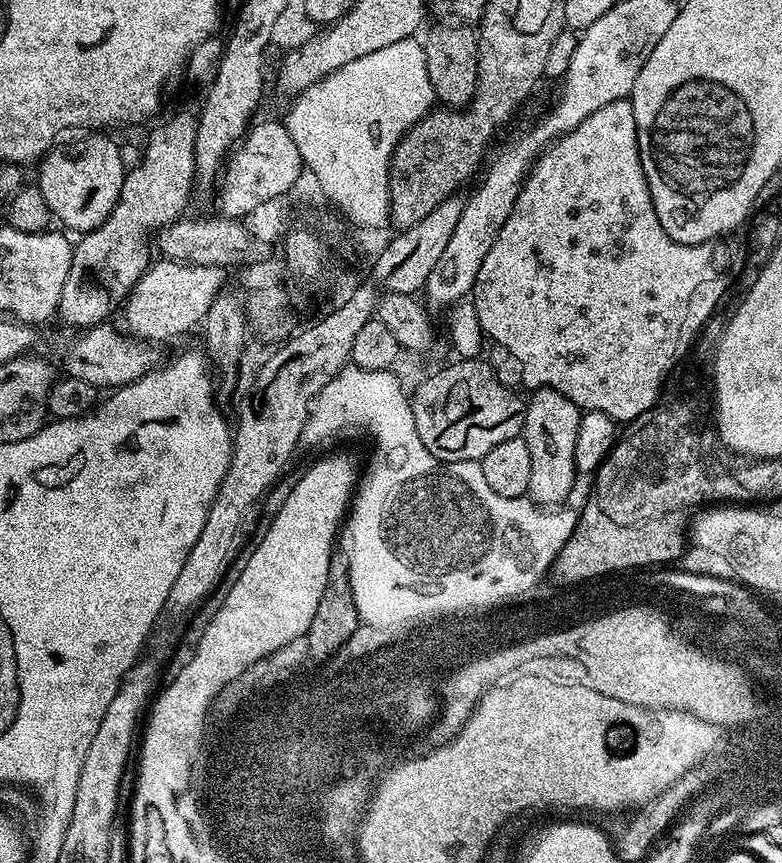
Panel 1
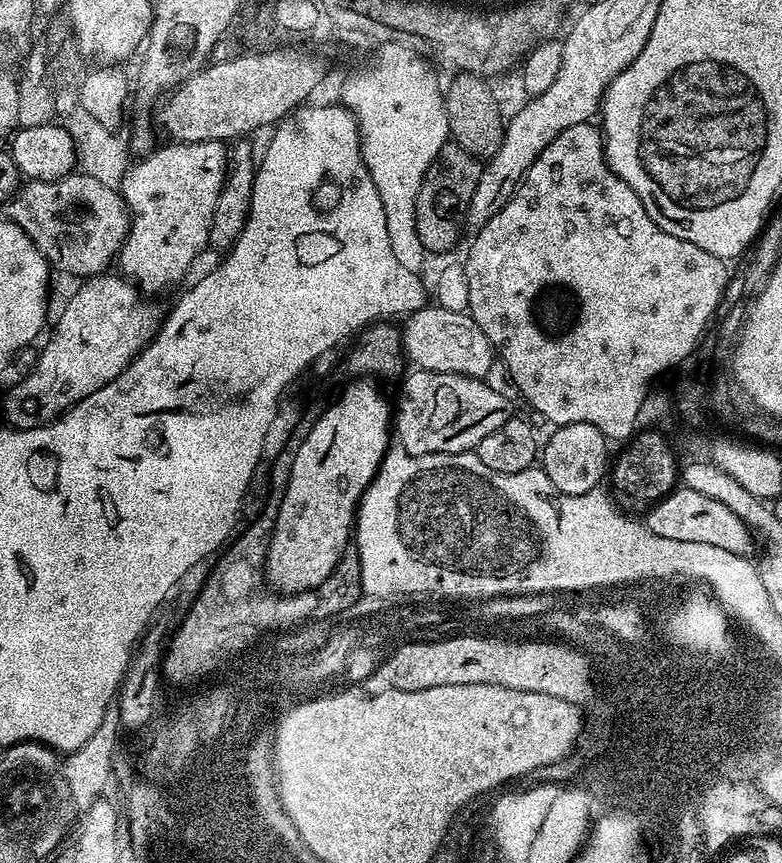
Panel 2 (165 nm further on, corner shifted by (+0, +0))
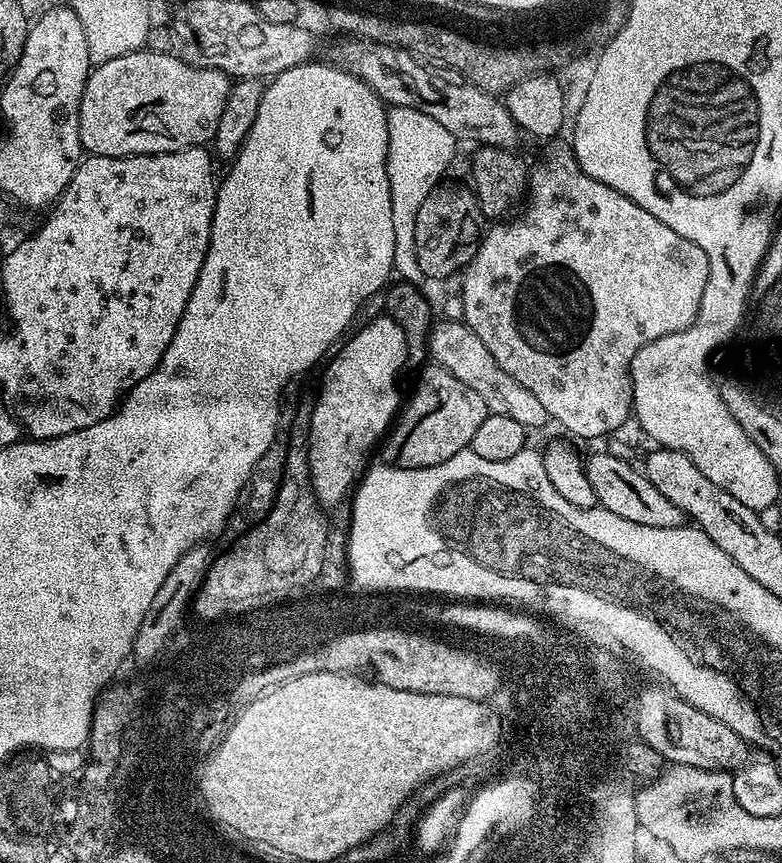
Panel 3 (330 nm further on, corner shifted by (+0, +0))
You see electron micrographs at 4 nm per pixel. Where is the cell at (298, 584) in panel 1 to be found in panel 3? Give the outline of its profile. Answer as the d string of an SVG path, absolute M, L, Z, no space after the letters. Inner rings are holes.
M380 314L373 324L366 325L361 332L354 332L339 345L340 356L333 355L327 361L328 369L320 384L320 393L314 396L309 426L309 466L316 499L324 506L341 502L353 489L365 467L368 451L375 446L376 439L378 444L391 429L402 404L402 396L400 400L396 393L396 375L400 367L408 364L406 334L402 326L398 326L391 316Z

